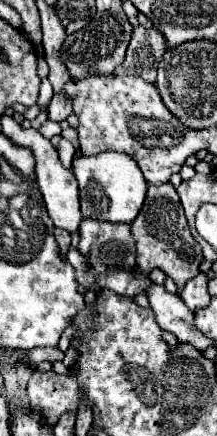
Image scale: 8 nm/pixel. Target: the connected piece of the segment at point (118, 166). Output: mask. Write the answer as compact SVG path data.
M100 152L96 156L76 156L72 172L80 186L80 210L84 218L130 224L146 198L146 180L138 164L120 152Z

